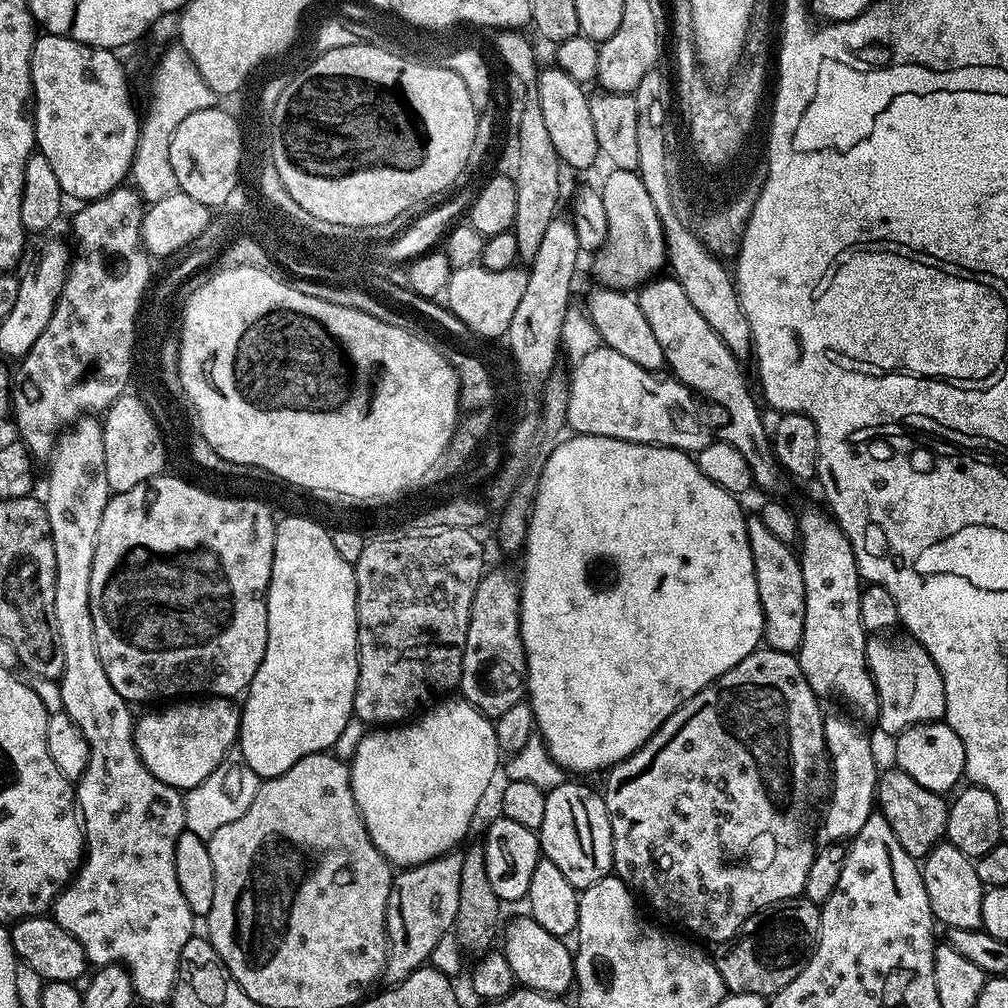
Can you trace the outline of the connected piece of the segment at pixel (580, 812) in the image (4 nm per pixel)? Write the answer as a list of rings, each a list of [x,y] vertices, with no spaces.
[[[565,782],[546,795],[546,815],[538,829],[543,859],[562,870],[566,882],[578,890],[588,888],[613,871],[610,818],[599,791],[591,792],[584,784]]]

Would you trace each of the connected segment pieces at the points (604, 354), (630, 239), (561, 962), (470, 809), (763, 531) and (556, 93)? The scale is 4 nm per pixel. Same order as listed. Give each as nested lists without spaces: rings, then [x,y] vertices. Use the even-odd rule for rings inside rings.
[[[597,346],[590,354],[575,361],[576,368],[568,380],[569,410],[567,427],[581,436],[605,436],[618,438],[626,442],[653,444],[677,448],[689,454],[697,454],[714,440],[712,425],[700,413],[697,397],[692,389],[687,388],[675,378],[663,380],[660,374],[638,366],[638,362],[630,362],[630,358],[622,358],[618,350],[610,350]]]
[[[612,168],[600,185],[600,197],[605,207],[608,237],[604,247],[593,257],[594,272],[605,287],[632,290],[653,277],[667,261],[661,220],[646,193],[638,172]]]
[[[527,914],[510,921],[506,928],[507,924],[502,932],[502,951],[506,962],[510,962],[510,970],[514,970],[517,985],[563,997],[564,991],[573,987],[576,978],[573,949],[567,948],[564,945],[567,943],[561,937],[550,934],[550,930],[542,930],[542,926],[538,926],[538,922],[534,922]]]
[[[444,698],[399,726],[380,726],[365,731],[350,761],[352,793],[362,822],[388,863],[413,868],[453,851],[468,832],[484,791],[502,764],[495,723],[463,698]]]
[[[759,518],[748,520],[750,554],[754,558],[754,570],[758,582],[758,598],[764,614],[763,643],[779,652],[795,653],[802,642],[802,630],[806,626],[806,586],[802,586],[802,570],[799,555],[782,538],[774,538]]]
[[[555,66],[539,69],[537,78],[537,99],[546,120],[547,132],[554,144],[554,150],[565,165],[572,168],[588,168],[600,156],[598,137],[594,135],[594,122],[590,119],[590,96],[585,85],[580,84],[566,70]]]

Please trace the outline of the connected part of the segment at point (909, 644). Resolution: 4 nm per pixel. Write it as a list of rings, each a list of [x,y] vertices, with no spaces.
[[[872,638],[868,641],[868,668],[880,699],[878,727],[899,734],[915,724],[935,724],[944,720],[946,690],[938,666],[921,644],[911,638]]]

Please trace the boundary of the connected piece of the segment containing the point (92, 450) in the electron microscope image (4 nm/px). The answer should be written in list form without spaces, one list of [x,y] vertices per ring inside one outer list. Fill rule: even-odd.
[[[96,418],[77,420],[57,439],[48,466],[48,500],[46,499],[46,507],[48,509],[48,521],[50,522],[50,534],[54,542],[54,570],[56,571],[56,577],[54,578],[54,622],[58,622],[58,638],[62,642],[62,662],[64,663],[64,669],[58,683],[62,694],[63,712],[75,722],[78,730],[82,730],[82,734],[90,746],[90,758],[86,770],[74,784],[76,806],[84,829],[84,859],[80,867],[77,868],[75,877],[68,883],[68,887],[56,897],[56,903],[52,905],[50,912],[58,922],[58,926],[62,926],[62,930],[74,934],[74,938],[78,940],[86,954],[89,965],[124,965],[132,979],[132,991],[139,999],[141,996],[148,1004],[167,1005],[171,1001],[172,992],[176,988],[176,971],[180,969],[182,946],[186,946],[186,942],[192,937],[191,924],[194,917],[186,898],[183,897],[182,890],[179,889],[174,864],[175,843],[180,840],[180,836],[186,831],[184,826],[184,798],[181,789],[171,788],[166,782],[154,778],[154,774],[150,774],[150,770],[146,770],[132,737],[134,715],[132,716],[131,710],[128,709],[131,708],[129,701],[124,700],[122,694],[118,694],[118,690],[114,690],[114,686],[110,686],[110,678],[106,678],[106,670],[102,670],[102,658],[98,658],[98,646],[94,642],[94,618],[90,614],[90,570],[94,566],[94,546],[98,538],[98,526],[102,523],[102,510],[106,510],[110,499],[110,489],[106,478],[103,423]]]

